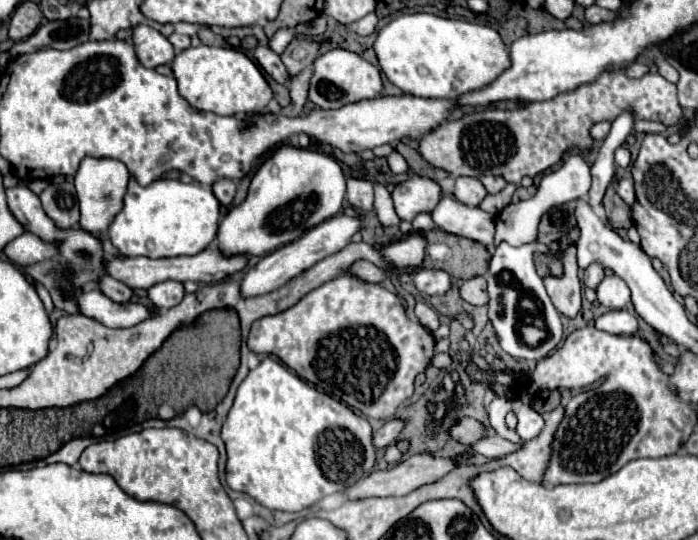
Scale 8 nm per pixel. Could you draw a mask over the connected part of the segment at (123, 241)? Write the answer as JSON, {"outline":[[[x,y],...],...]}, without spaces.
{"outline":[[[159,179],[147,187],[137,185],[137,181],[129,181],[123,203],[123,209],[109,227],[109,239],[125,257],[145,255],[161,259],[197,255],[217,237],[221,205],[209,187],[171,179]]]}

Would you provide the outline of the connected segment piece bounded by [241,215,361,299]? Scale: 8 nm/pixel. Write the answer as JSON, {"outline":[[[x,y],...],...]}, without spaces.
{"outline":[[[335,215],[333,219],[327,219],[327,221],[319,223],[317,227],[309,229],[305,235],[295,239],[293,243],[287,243],[287,245],[275,249],[273,253],[265,255],[255,267],[251,267],[241,279],[241,297],[245,297],[245,299],[259,297],[259,295],[267,295],[267,293],[283,287],[287,281],[301,275],[303,271],[307,271],[309,267],[313,267],[323,257],[327,257],[331,253],[337,253],[341,247],[351,243],[353,233],[357,233],[359,229],[361,229],[359,219],[353,219],[349,215]]]}

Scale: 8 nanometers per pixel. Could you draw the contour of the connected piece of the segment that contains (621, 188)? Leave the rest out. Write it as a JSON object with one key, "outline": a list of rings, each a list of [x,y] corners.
{"outline":[[[625,177],[625,179],[619,181],[617,193],[619,193],[619,197],[621,197],[629,207],[633,207],[633,203],[635,203],[635,187],[633,187],[633,179],[631,179],[631,177]]]}

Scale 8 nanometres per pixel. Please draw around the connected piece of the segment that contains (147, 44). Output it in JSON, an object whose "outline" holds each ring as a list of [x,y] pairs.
{"outline":[[[141,25],[133,29],[133,45],[143,67],[159,67],[175,59],[175,47],[153,27]]]}

